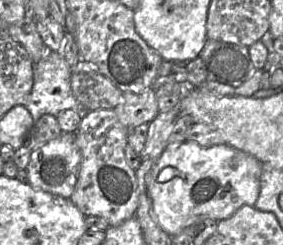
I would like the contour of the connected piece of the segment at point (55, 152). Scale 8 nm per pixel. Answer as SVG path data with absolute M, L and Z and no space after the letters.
M63 132L59 137L32 150L26 168L28 183L64 199L73 194L80 166L80 152L75 134Z

